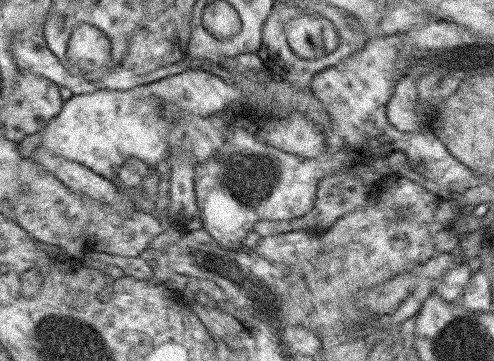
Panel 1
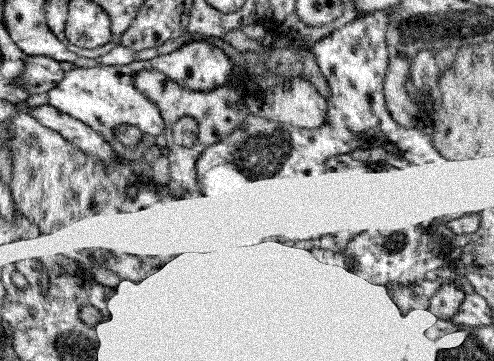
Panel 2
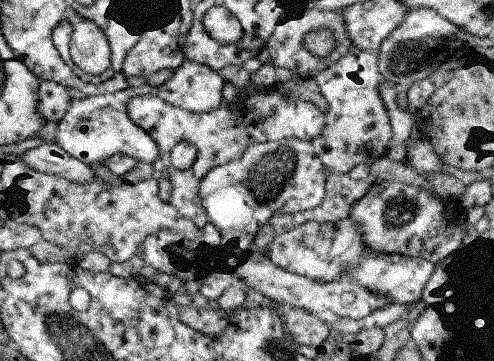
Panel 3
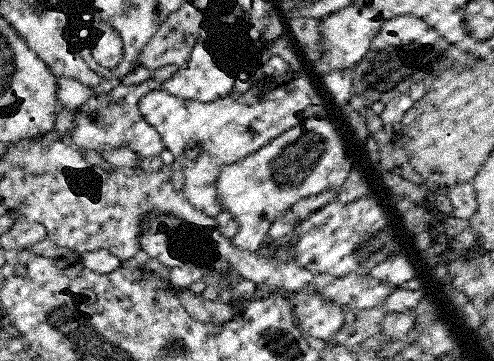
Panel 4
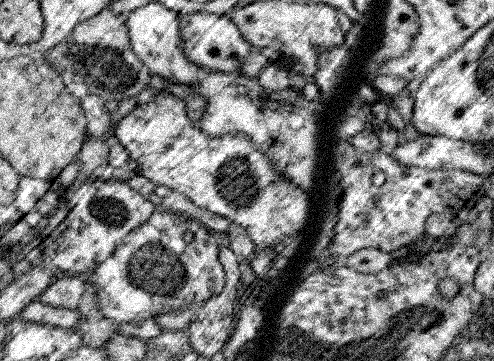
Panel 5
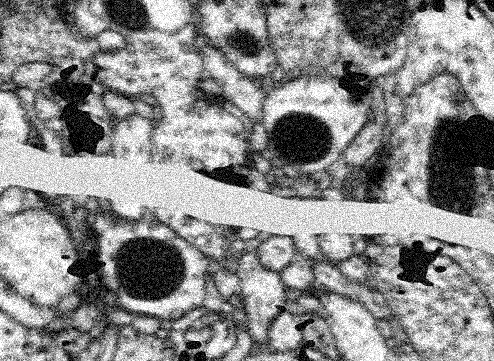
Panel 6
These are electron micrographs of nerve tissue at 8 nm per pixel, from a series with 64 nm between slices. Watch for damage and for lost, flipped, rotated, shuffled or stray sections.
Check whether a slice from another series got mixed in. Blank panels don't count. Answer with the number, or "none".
6

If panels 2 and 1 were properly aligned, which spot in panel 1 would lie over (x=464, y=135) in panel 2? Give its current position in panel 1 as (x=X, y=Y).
(x=476, y=137)

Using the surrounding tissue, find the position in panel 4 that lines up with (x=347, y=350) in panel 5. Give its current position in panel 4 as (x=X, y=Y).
(x=123, y=355)

